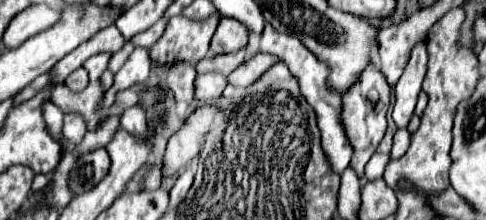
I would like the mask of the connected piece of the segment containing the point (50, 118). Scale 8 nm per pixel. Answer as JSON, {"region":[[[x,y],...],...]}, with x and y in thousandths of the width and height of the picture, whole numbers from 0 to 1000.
{"region":[[[97,459],[88,477],[88,532],[93,532],[93,559],[97,559],[105,618],[123,655],[130,627],[130,505],[113,468]]]}

